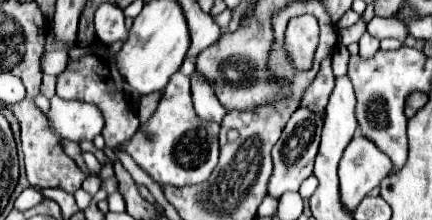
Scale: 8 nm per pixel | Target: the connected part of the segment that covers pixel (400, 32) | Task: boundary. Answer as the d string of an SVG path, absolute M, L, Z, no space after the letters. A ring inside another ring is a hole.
M373 17L371 25L367 25L367 31L371 37L375 39L385 39L385 37L397 37L397 39L405 39L407 37L407 29L401 21L397 21L397 17L385 19L385 17Z

